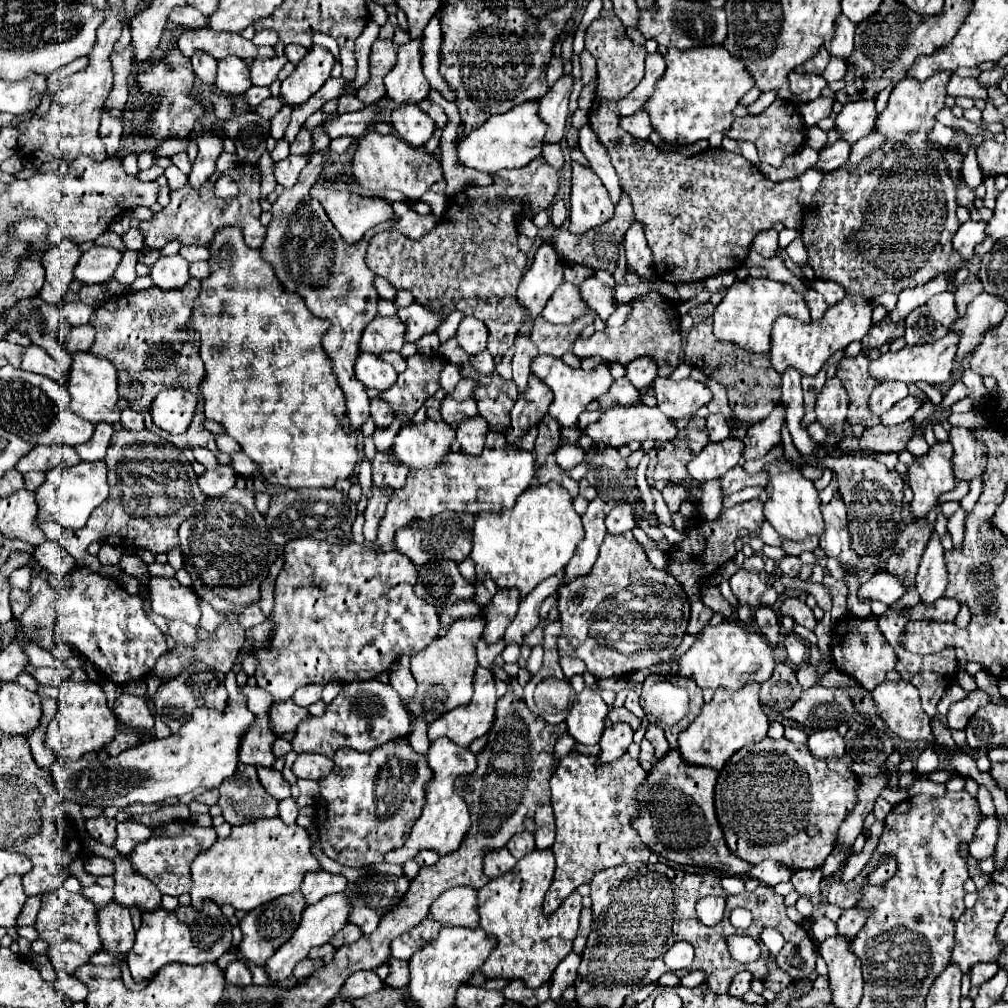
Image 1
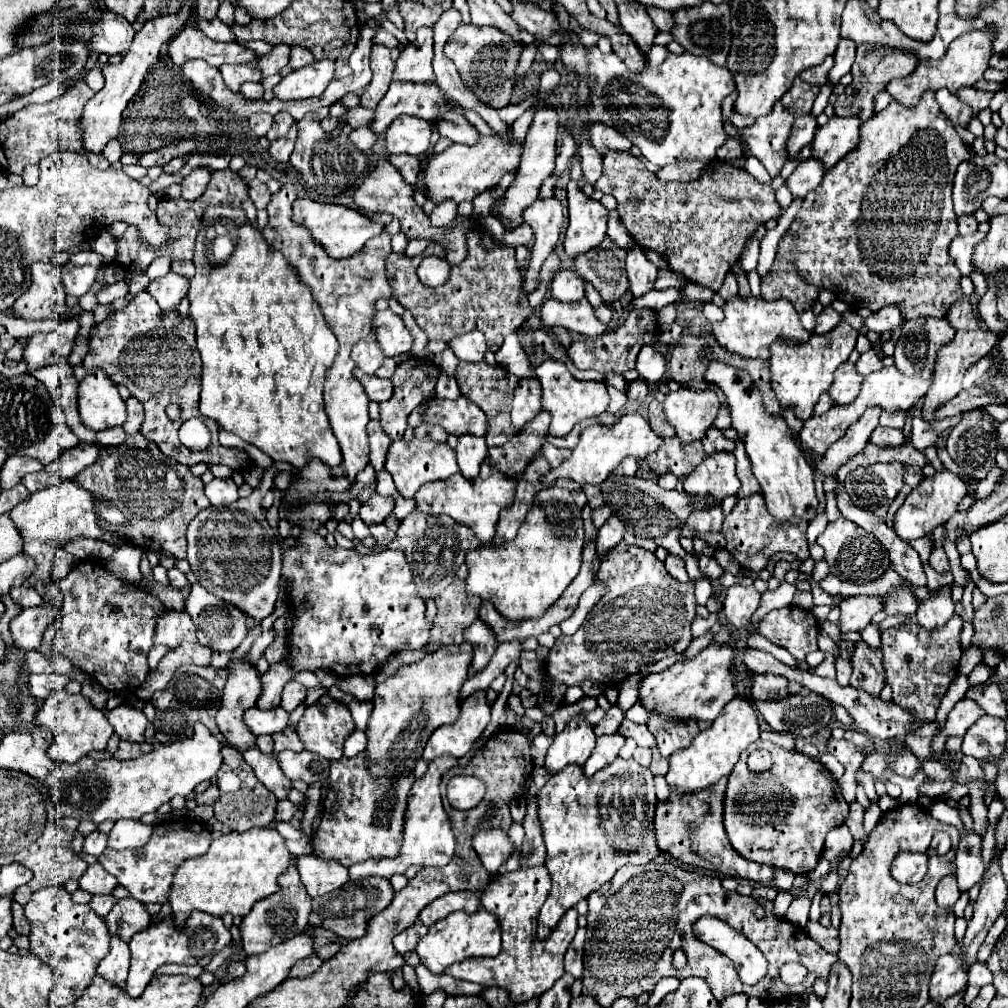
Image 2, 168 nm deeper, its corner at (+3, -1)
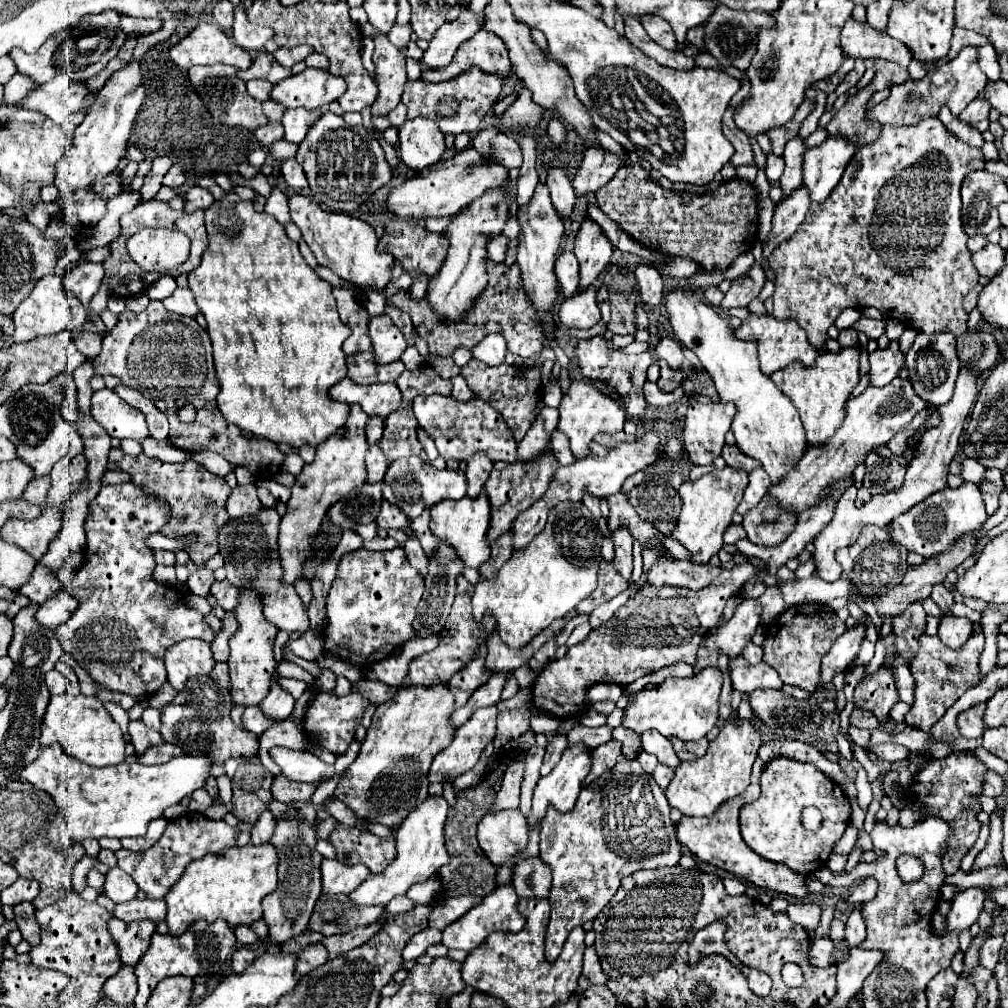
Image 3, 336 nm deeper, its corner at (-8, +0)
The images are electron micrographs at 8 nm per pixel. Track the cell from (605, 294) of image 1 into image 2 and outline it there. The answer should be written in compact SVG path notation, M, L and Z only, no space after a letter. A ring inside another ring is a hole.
M560 270L552 280L552 296L562 302L578 302L584 298L584 280L574 270Z

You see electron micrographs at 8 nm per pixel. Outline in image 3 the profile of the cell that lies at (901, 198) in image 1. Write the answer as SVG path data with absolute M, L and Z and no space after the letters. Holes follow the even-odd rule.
M925 117L919 125L913 127L883 127L879 139L871 145L861 147L855 155L853 161L849 161L837 189L833 189L833 193L827 197L825 203L821 205L811 205L809 213L805 215L805 221L801 223L801 227L797 229L797 233L793 237L789 237L787 241L783 241L769 257L769 267L773 269L777 281L775 281L775 293L773 293L773 317L777 317L779 321L787 321L787 319L795 319L799 323L801 329L805 329L809 343L819 351L825 353L825 341L827 341L827 329L835 323L835 319L839 317L839 313L847 307L853 309L865 309L865 307L875 307L879 311L883 311L887 317L901 321L905 327L913 327L917 331L923 333L951 333L955 339L967 333L967 319L969 313L963 309L963 299L965 295L977 285L979 281L979 273L971 261L971 253L967 251L967 235L963 231L963 223L961 223L961 183L965 179L965 175L969 175L973 169L983 169L985 161L983 161L983 153L981 149L969 147L963 141L959 141L957 137L953 137L939 119L935 117Z

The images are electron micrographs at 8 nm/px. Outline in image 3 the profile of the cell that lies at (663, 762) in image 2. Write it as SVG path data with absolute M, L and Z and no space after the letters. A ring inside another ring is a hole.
M657 765L657 769L651 773L651 777L655 779L655 783L665 789L669 785L669 781L673 779L673 769L667 769L665 765Z

